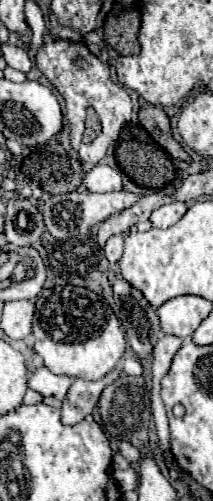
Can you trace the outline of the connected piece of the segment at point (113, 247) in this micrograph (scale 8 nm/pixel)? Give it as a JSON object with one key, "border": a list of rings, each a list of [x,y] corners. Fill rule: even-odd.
{"border":[[[122,234],[112,236],[104,246],[104,254],[106,254],[108,262],[112,262],[112,264],[116,264],[122,258],[122,252],[124,252],[124,236]]]}

